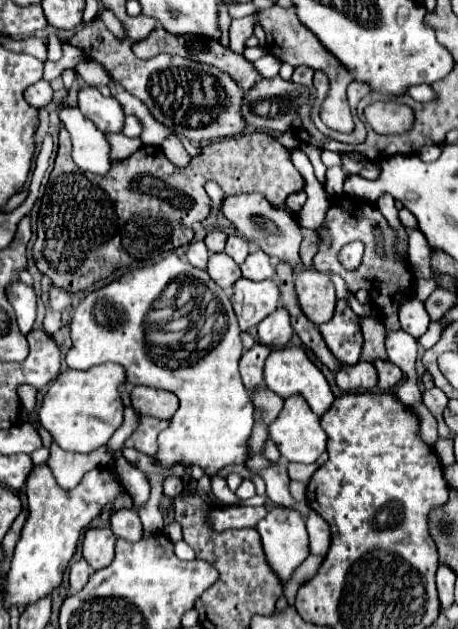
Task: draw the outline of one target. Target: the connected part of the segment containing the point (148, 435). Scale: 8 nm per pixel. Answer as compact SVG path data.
M139 417L139 425L125 441L125 447L133 447L145 455L157 453L157 435L169 427L169 421L157 417Z

